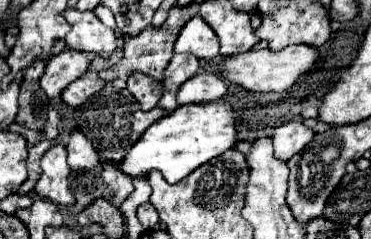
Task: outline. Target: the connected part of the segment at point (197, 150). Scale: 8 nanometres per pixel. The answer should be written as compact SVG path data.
M217 101L215 105L183 105L155 121L117 165L125 175L133 179L147 177L157 169L163 173L167 183L175 185L199 165L231 149L235 145L235 137L235 115L225 101Z

